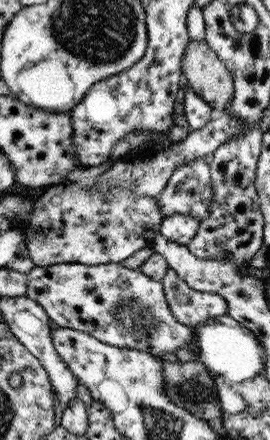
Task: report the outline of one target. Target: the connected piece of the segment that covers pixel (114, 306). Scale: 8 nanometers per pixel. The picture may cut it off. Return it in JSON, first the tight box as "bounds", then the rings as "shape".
{"bounds":[27,262,194,358],"shape":[[[114,262],[100,265],[64,263],[44,268],[34,266],[27,276],[27,296],[46,310],[50,322],[56,323],[58,328],[74,329],[97,338],[104,344],[150,353],[158,358],[188,348],[194,339],[194,329],[178,323],[172,315],[170,304],[165,299],[163,283],[150,279],[139,268],[128,269],[125,265]]]}

